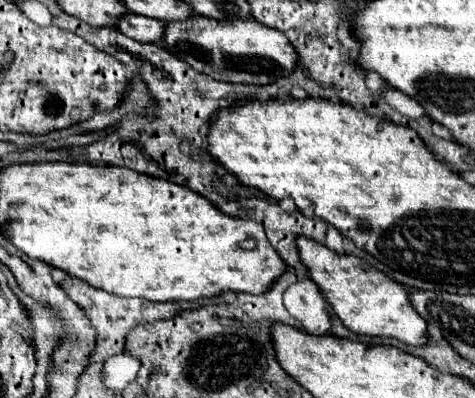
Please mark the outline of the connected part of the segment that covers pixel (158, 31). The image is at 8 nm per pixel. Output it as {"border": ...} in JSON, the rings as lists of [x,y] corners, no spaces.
{"border":[[[129,12],[123,16],[121,22],[117,20],[115,28],[137,42],[159,44],[161,36],[163,36],[163,22],[147,18],[147,16],[139,16],[139,14],[129,14]]]}

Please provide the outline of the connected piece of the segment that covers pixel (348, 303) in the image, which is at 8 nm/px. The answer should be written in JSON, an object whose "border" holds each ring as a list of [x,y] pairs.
{"border":[[[305,236],[297,238],[297,250],[301,262],[309,270],[311,280],[319,286],[323,298],[329,302],[345,328],[363,336],[395,338],[409,346],[421,346],[427,342],[427,322],[413,312],[409,292],[387,274],[375,270],[357,256],[337,254]]]}

